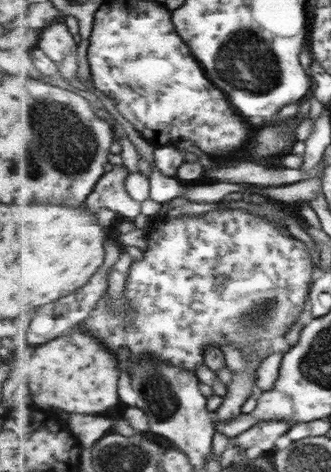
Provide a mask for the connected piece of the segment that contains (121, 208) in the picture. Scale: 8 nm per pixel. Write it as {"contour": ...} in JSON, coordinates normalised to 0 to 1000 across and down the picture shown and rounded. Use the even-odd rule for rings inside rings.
{"contour":[[[372,347],[341,350],[338,360],[317,364],[302,379],[281,411],[269,413],[257,436],[287,451],[320,441],[350,447],[366,462],[411,462],[429,451],[432,430],[408,428],[384,405],[381,383],[393,369]]]}

